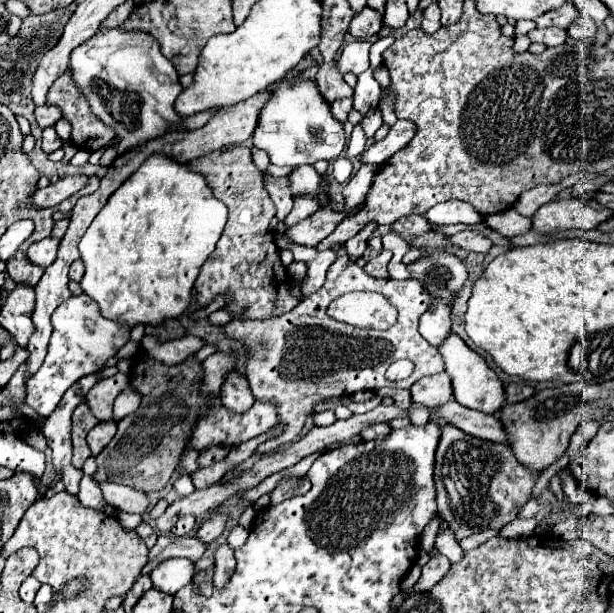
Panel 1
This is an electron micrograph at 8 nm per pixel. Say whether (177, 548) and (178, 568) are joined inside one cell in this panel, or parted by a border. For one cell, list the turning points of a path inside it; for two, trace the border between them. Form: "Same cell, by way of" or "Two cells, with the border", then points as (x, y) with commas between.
Two cells, with the border (150, 574), (156, 567), (160, 566), (160, 563), (163, 563), (168, 559), (186, 558), (190, 559), (190, 561), (193, 561), (195, 563)

